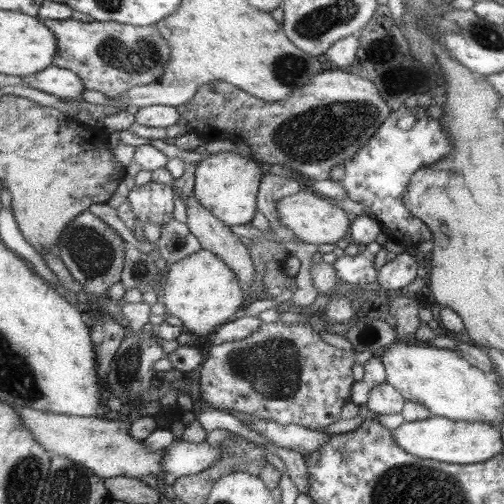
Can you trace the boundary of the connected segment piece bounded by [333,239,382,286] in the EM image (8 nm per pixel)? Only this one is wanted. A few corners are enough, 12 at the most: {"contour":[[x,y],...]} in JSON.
{"contour":[[381,240],[344,255],[334,270],[344,283],[364,285],[378,278],[374,259]]}

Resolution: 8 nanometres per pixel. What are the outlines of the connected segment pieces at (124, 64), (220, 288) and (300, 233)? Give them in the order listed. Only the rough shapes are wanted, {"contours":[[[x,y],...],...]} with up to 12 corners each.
{"contours":[[[40,18],[53,65],[116,99],[160,81],[157,25]],[[202,249],[167,268],[162,304],[192,336],[240,310],[225,260]],[[300,191],[277,202],[279,222],[308,244],[336,244],[348,212]]]}

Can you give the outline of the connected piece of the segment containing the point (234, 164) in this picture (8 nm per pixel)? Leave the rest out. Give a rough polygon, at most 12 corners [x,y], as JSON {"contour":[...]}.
{"contour":[[236,151],[196,165],[193,195],[226,226],[257,214],[262,170]]}

